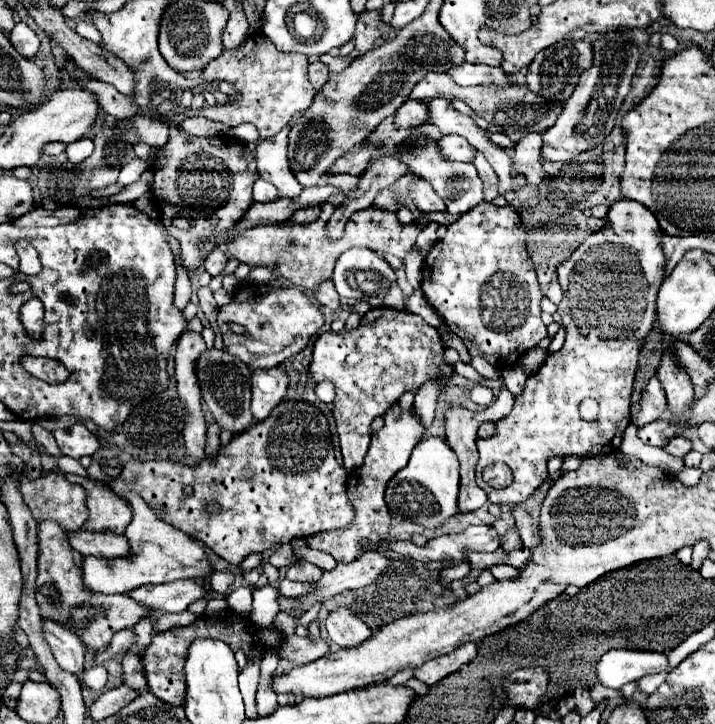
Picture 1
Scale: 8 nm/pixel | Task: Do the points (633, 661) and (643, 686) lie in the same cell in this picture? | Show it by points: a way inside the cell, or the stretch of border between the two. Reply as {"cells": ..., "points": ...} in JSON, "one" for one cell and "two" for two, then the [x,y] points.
{"cells":"two","points":[[637,682],[640,681],[643,677],[652,674],[659,674],[665,672],[667,669],[670,669]]}

